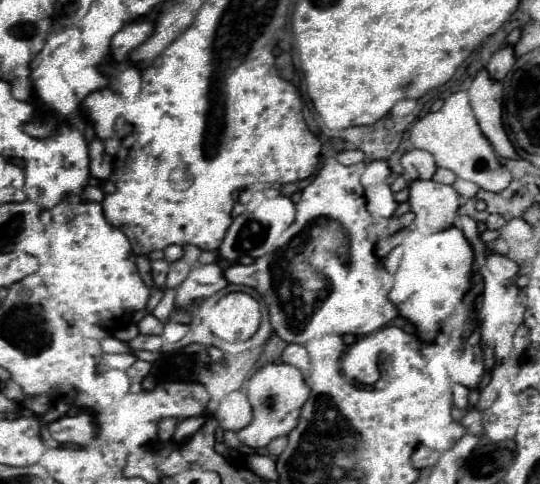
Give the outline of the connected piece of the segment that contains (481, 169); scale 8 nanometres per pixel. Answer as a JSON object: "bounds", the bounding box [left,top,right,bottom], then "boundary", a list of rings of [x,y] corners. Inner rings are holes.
{"bounds":[409,91,511,191],"boundary":[[[465,91],[453,93],[445,99],[439,111],[427,113],[417,123],[413,123],[413,127],[409,129],[409,139],[417,149],[429,151],[435,157],[437,167],[451,169],[457,177],[467,179],[485,191],[503,191],[511,181],[509,169],[501,165],[497,151],[491,147],[489,139],[479,129]]]}

